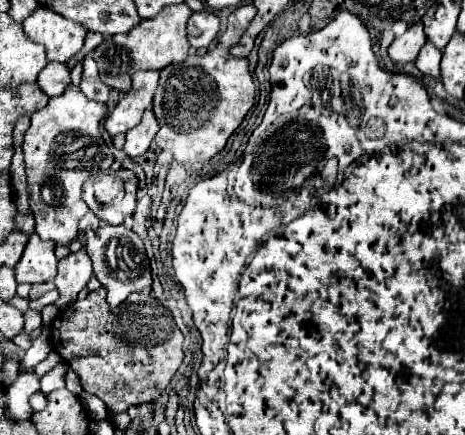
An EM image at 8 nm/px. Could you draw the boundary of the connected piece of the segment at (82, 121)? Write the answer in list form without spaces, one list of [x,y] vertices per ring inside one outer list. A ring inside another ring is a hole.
[[[69,86],[63,94],[49,98],[49,104],[31,116],[29,130],[23,136],[23,156],[27,172],[29,208],[35,218],[35,232],[41,240],[71,244],[79,234],[77,222],[89,212],[81,200],[81,186],[87,178],[109,170],[113,154],[101,138],[99,126],[107,116],[107,106],[91,102],[79,88]]]

